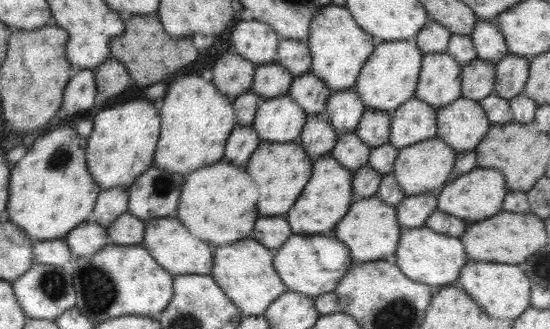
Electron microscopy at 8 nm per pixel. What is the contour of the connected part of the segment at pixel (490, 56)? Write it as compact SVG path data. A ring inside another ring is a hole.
M478 19L470 33L477 59L496 64L509 54L505 39L495 21Z

